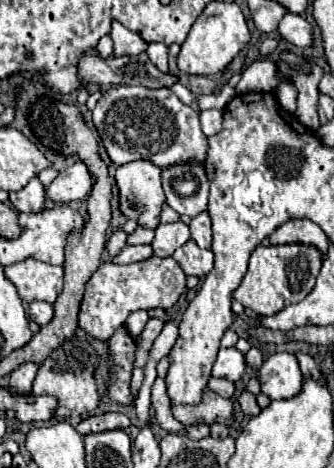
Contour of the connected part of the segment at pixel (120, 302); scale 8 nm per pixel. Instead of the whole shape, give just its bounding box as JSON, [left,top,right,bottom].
[79,256,187,340]

